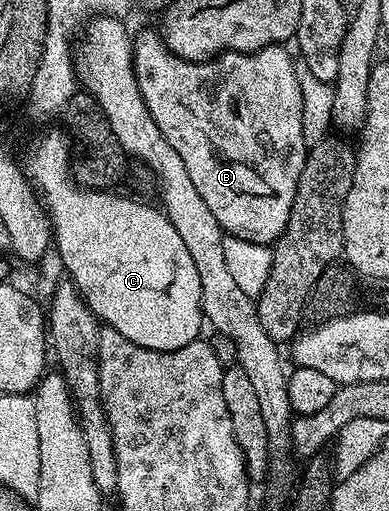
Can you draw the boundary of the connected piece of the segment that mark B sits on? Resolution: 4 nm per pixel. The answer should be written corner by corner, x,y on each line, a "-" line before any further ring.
158,31
143,32
133,40
141,98
145,98
157,130
165,134
165,142
181,154
197,194
205,198
205,206
213,210
213,218
227,236
266,246
275,243
289,222
309,149
301,126
303,99
297,82
297,60
287,50
284,45
270,44
256,52
223,52
212,60
186,60
167,49

